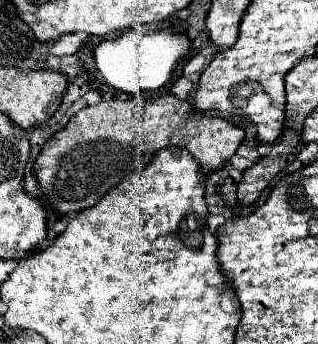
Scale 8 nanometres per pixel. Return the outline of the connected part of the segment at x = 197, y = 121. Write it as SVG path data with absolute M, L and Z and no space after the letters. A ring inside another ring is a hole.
M172 93L160 95L156 99L144 99L144 97L132 97L126 101L110 99L110 101L100 101L96 105L90 105L78 111L62 131L50 137L44 143L40 155L36 157L34 175L38 183L42 185L42 191L46 193L50 205L58 213L70 215L70 213L78 213L82 209L92 207L94 203L98 203L98 199L102 199L102 195L106 195L126 175L144 169L152 161L158 149L164 149L170 145L184 147L194 155L194 159L200 163L202 169L216 171L224 167L224 163L230 161L230 157L236 153L244 137L246 137L244 129L228 123L222 117L206 117L206 115L200 115L198 111L192 111L190 101L182 101Z

